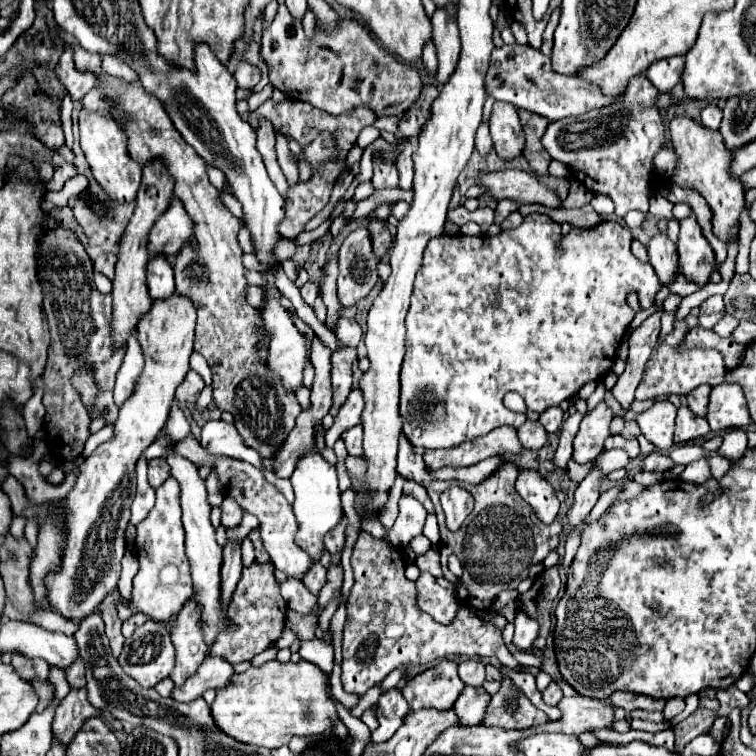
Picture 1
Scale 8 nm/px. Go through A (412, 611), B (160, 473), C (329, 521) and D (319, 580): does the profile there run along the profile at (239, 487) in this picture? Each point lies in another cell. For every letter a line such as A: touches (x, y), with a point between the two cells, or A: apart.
A: apart
B: apart
C: touches (296, 535)
D: touches (307, 572)

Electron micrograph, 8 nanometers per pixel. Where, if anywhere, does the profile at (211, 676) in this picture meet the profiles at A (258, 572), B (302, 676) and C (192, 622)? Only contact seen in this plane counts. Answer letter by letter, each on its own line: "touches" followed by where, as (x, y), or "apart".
A: touches (222, 657)
B: touches (226, 686)
C: touches (191, 674)

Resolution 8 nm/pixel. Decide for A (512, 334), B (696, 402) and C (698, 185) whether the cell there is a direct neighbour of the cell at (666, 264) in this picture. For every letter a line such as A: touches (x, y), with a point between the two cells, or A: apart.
A: touches (655, 273)
B: apart
C: apart

